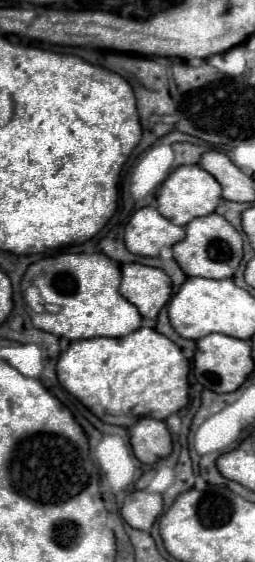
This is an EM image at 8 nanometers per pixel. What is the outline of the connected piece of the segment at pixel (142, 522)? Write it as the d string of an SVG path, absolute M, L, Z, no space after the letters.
M134 490L126 496L124 506L120 510L122 518L136 530L150 532L154 520L162 512L162 496L150 494L146 490Z

